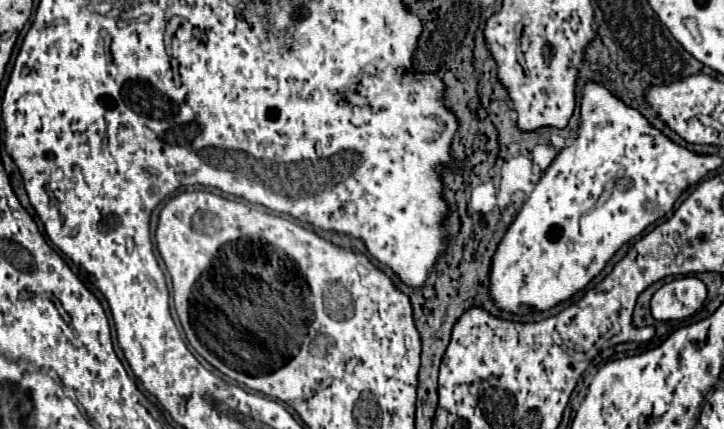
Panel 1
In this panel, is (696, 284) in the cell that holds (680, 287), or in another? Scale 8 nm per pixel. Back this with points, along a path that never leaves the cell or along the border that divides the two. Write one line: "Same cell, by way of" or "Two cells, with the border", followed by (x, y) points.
Same cell, by way of (688, 282)

